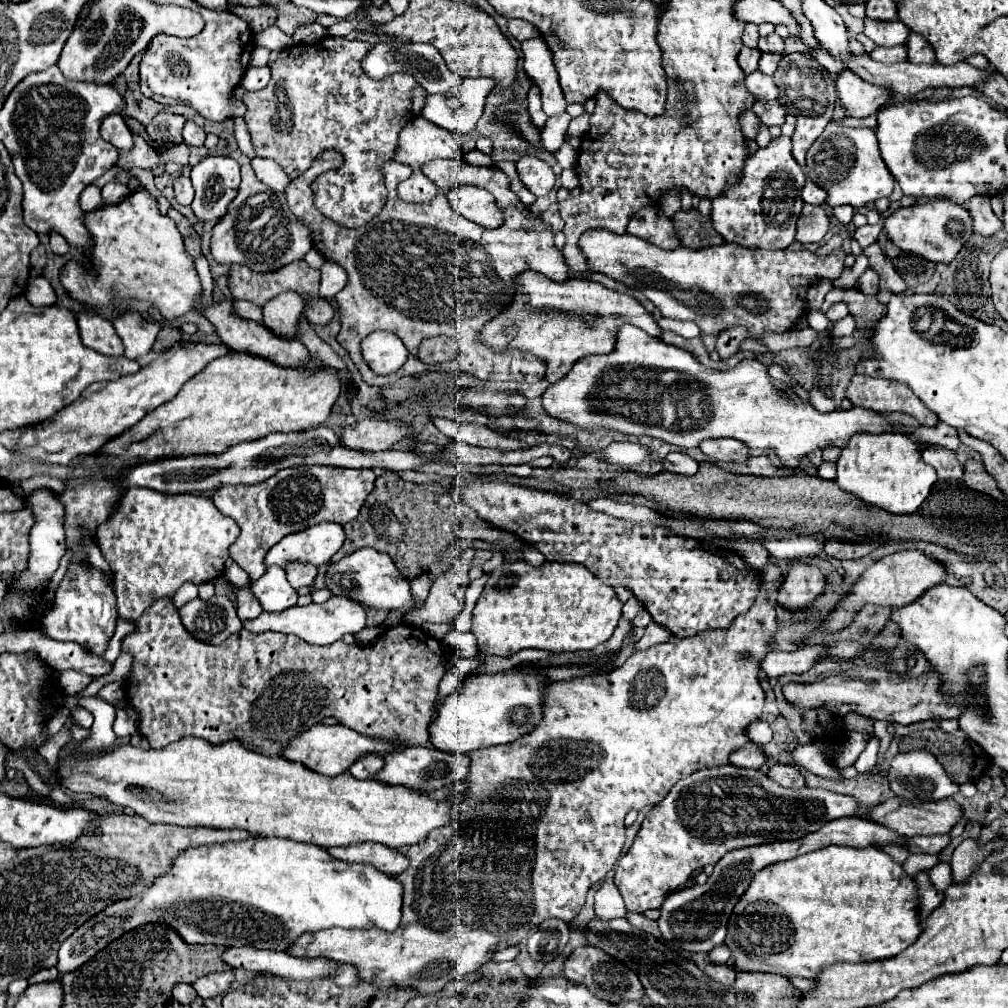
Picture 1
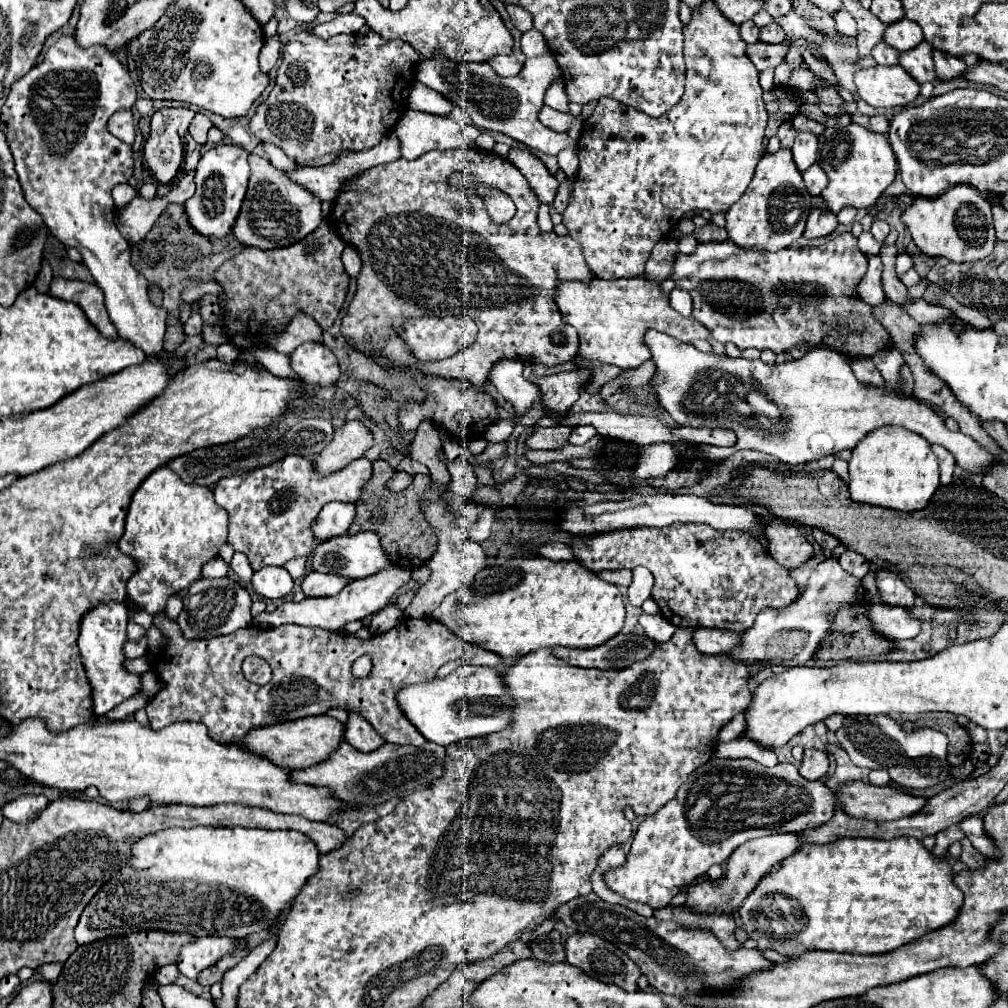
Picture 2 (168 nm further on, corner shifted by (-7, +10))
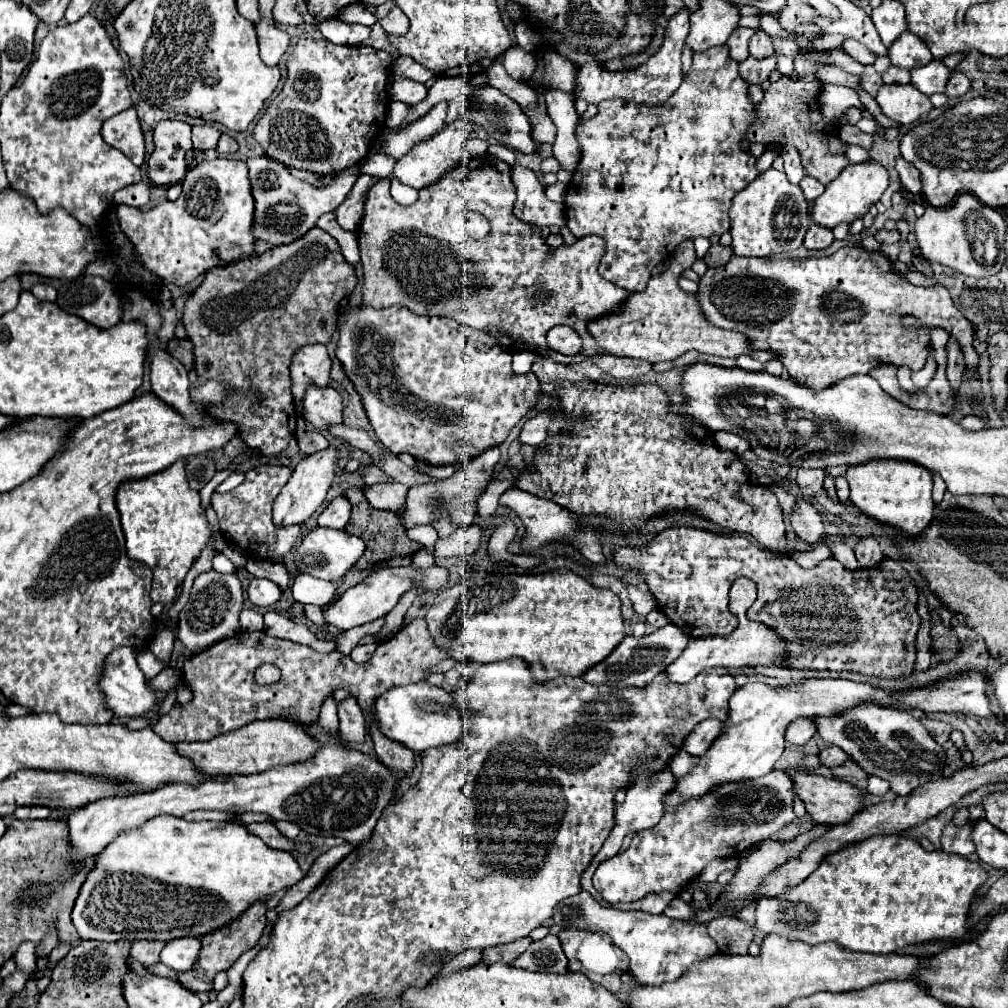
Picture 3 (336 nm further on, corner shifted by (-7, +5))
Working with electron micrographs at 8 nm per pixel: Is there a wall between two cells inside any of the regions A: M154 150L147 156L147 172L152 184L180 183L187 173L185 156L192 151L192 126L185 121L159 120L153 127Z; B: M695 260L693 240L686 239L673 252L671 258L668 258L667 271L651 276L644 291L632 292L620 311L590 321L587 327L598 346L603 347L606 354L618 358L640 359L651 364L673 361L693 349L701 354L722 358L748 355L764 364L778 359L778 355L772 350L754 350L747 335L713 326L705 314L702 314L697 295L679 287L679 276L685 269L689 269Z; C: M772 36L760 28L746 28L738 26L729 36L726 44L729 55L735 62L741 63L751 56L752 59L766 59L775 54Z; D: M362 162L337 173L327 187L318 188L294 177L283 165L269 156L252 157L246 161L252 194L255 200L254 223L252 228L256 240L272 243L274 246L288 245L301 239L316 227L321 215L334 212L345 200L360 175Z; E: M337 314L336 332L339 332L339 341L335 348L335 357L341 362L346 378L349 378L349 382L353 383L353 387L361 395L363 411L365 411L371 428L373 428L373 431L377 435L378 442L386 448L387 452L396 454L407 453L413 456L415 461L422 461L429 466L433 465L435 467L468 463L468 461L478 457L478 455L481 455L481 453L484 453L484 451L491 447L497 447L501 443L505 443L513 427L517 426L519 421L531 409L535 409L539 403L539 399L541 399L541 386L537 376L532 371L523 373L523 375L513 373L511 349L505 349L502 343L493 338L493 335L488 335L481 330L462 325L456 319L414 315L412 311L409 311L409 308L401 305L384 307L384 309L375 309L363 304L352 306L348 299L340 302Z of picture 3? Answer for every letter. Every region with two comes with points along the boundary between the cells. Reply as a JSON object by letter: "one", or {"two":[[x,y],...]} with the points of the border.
{"A":"one","B":"one","C":{"two":[[760,30],[755,32],[748,40],[747,47],[750,55]]},"D":"one","E":"one"}

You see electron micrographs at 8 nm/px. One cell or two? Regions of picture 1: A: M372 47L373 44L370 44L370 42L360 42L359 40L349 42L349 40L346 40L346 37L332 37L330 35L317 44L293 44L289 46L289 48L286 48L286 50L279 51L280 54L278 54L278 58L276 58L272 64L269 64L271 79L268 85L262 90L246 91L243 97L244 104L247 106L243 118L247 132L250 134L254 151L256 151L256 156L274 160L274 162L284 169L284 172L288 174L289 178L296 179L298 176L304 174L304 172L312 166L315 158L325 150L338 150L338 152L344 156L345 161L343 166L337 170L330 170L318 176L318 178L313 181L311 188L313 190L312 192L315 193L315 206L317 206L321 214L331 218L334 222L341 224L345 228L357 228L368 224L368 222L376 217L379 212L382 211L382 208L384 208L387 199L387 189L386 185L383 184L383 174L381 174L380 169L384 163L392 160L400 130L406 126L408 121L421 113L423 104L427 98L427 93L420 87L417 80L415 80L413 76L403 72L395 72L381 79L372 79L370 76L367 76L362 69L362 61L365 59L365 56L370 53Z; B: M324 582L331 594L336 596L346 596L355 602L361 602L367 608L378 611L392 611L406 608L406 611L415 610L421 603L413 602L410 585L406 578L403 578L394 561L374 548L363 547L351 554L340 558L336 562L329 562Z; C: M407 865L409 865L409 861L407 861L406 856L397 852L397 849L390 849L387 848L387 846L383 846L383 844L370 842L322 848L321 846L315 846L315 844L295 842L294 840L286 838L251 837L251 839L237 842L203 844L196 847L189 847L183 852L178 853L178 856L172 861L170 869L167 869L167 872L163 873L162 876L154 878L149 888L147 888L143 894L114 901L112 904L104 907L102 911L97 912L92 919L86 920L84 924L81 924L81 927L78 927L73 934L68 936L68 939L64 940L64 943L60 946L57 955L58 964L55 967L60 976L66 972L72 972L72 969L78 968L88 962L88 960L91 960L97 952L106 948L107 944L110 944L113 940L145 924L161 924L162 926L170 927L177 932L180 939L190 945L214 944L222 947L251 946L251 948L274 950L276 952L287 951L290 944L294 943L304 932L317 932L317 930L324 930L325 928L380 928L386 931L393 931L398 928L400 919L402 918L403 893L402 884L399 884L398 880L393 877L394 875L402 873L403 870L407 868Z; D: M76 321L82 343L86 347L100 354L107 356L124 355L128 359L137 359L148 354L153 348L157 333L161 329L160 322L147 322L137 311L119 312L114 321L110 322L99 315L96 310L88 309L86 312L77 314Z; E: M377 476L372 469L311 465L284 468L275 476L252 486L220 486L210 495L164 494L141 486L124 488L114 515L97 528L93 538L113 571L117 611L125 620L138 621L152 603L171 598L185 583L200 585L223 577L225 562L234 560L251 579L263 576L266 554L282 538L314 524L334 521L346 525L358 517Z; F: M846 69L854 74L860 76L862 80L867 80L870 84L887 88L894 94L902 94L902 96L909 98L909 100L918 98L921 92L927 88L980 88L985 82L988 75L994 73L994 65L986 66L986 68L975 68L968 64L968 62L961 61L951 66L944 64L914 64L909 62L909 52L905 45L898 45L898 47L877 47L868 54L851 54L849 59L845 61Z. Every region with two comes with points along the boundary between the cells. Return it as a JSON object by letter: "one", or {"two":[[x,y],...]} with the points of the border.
{"A":"one","B":"one","C":{"two":[[323,849],[343,862],[364,863],[392,877]]},"D":{"two":[[112,322],[114,332],[121,341],[124,354]]},"E":{"two":[[210,495],[213,504],[238,527],[238,535],[228,549],[229,558]]},"F":{"two":[[869,54],[874,60],[886,63],[908,61]]}}

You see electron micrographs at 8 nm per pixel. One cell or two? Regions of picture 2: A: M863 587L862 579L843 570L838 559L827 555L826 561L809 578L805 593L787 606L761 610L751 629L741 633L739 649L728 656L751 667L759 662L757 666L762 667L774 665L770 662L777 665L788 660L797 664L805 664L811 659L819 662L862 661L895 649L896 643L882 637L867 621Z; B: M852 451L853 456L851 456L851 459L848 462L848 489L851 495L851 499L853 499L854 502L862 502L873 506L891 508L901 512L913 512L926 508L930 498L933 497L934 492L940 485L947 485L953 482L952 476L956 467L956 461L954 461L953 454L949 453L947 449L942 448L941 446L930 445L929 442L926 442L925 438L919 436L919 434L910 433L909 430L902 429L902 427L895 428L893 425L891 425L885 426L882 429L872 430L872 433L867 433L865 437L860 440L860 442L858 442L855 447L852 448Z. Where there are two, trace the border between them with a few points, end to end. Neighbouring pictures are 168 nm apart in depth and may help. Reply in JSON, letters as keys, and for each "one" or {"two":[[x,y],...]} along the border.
{"A":{"two":[[862,604],[845,608],[835,617],[829,633],[820,642],[813,658]]},"B":{"two":[[932,445],[931,451],[936,457],[940,484]]}}

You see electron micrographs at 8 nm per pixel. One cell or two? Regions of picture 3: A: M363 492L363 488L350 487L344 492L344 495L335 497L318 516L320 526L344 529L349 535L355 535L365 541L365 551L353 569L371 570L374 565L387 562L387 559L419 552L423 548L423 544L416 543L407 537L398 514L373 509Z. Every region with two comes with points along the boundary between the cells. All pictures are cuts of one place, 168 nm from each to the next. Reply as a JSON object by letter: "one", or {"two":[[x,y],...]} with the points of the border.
{"A":{"two":[[344,495],[351,508],[344,528]]}}

